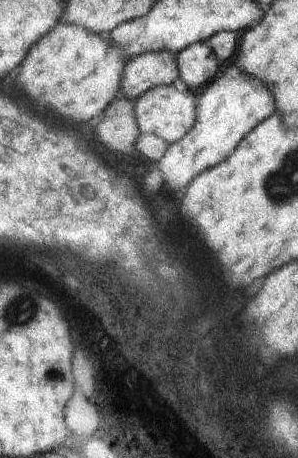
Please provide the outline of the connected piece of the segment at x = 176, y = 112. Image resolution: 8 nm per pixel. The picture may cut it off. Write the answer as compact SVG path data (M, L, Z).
M179 84L158 86L136 99L135 112L142 134L156 134L173 145L182 141L197 124L198 97Z

